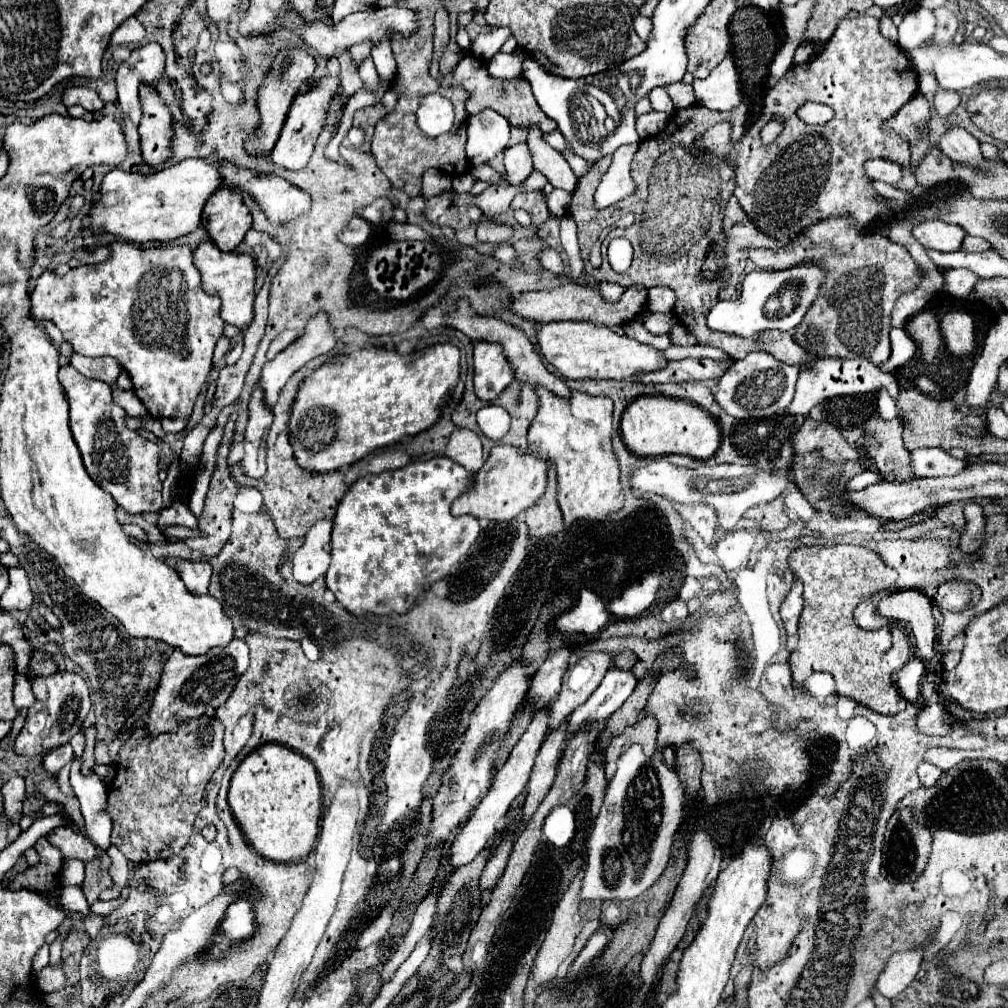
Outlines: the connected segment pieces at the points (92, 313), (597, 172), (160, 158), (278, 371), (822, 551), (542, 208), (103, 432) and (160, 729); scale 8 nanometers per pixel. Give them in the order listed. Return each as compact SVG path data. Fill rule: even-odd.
M115 241L109 251L111 255L107 261L73 267L63 277L53 277L51 271L43 271L31 293L31 315L35 319L53 321L61 329L65 341L69 341L79 355L115 357L131 375L133 391L151 417L187 419L211 369L215 343L223 333L225 323L219 317L221 299L211 297L201 289L201 273L193 265L193 249L189 245L139 249L131 243Z
M691 105L685 109L677 109L671 117L665 133L659 133L655 139L641 141L639 151L635 153L635 159L631 163L631 179L637 185L635 195L629 195L621 199L619 203L599 211L593 205L593 193L597 189L597 183L601 181L603 173L607 171L611 157L599 159L577 183L577 189L573 191L573 201L567 209L567 215L577 223L579 233L579 247L581 257L585 263L587 273L595 281L607 281L617 283L623 287L629 285L669 285L677 293L675 303L675 315L677 319L699 339L701 345L711 345L723 349L733 359L743 359L751 351L769 351L783 363L795 363L805 367L807 365L807 351L801 349L791 333L783 331L765 331L761 337L755 339L743 339L739 335L727 335L721 331L711 331L707 327L707 311L715 303L719 303L719 291L721 285L727 283L727 267L719 269L719 279L703 279L703 263L707 261L707 255L715 255L717 259L723 259L725 251L725 239L723 239L723 203L733 195L735 191L735 167L731 167L725 159L719 159L717 155L705 153L695 149L695 139L705 129L719 121L729 121L733 125L733 137L745 133L745 121L747 121L747 107L739 105L731 113L715 113L699 105ZM689 133L687 139L679 139L679 135ZM633 211L639 219L643 219L643 251L649 255L657 255L659 259L649 259L647 265L629 267L625 275L615 275L611 267L599 267L593 269L589 263L589 251L595 245L601 231L613 221L617 221L621 215ZM669 257L669 259L665 259Z
M141 87L141 103L143 103L143 119L139 123L141 135L141 151L143 159L149 165L159 165L169 157L173 123L171 113L163 99L159 99L153 87Z
M319 311L319 315L313 315L309 321L307 321L307 327L303 329L303 333L287 347L283 349L273 361L269 361L265 367L263 367L263 373L261 373L261 387L265 391L265 403L269 407L273 407L277 403L277 397L279 397L279 391L283 389L283 385L289 381L289 377L299 371L305 363L309 363L311 359L323 355L323 353L329 353L331 349L335 349L337 345L337 337L335 337L335 329L331 325L331 317L325 313L325 311Z
M833 545L833 547L799 547L791 553L789 565L795 575L803 581L803 597L805 607L799 619L799 643L789 657L791 675L795 683L803 683L815 671L827 671L835 677L837 693L851 697L877 713L893 715L905 707L905 699L899 695L899 689L893 679L893 671L901 669L909 661L909 643L907 635L899 627L891 627L889 631L865 631L859 629L853 621L853 611L857 609L859 601L871 597L873 593L887 591L897 579L897 573L887 567L875 551L869 551L861 545Z
M541 189L517 193L511 201L511 209L525 209L531 215L535 225L541 225L549 215L547 203L545 203L545 193Z
M71 365L59 367L59 381L69 401L69 423L73 439L81 451L89 477L109 491L117 505L127 513L161 511L161 481L159 481L159 445L127 429L125 409L111 399L111 387L97 379L87 379Z
M233 639L227 647L215 647L207 655L191 657L183 655L179 649L173 649L171 657L163 665L159 687L153 693L153 703L147 715L145 729L151 735L159 735L165 731L175 731L177 719L199 717L207 711L207 707L223 705L239 677L249 667L249 649L241 639Z

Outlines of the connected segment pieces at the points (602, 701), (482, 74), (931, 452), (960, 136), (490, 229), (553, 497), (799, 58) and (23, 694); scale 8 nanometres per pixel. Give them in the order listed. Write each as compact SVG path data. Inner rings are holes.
M611 667L605 679L601 681L601 685L595 689L595 693L571 713L567 739L571 739L573 733L587 721L603 723L611 713L615 713L623 705L623 701L633 693L635 685L637 685L637 679L633 669Z
M465 55L459 65L451 71L445 77L442 77L439 72L439 63L431 62L429 68L430 74L440 83L441 86L446 87L447 89L455 89L455 87L463 87L467 93L469 93L469 99L465 101L465 109L469 115L475 115L477 111L485 109L485 107L491 107L495 111L499 111L503 117L507 117L507 121L511 125L529 125L529 123L535 123L541 127L543 133L551 133L555 131L555 121L549 119L547 115L543 115L541 107L537 105L535 97L533 97L533 91L531 91L531 85L527 83L525 77L517 77L517 79L511 79L507 83L503 83L501 79L495 79L489 75L487 71L487 65L473 57L473 55Z
M915 449L911 451L911 469L917 477L943 477L957 475L967 463L951 457L941 449Z
M949 125L945 129L939 139L939 149L953 161L967 161L979 165L983 159L979 151L979 141L959 125Z
M483 219L477 225L477 239L479 241L499 245L499 243L509 243L513 237L515 237L515 227L511 227L511 225L495 223L495 221L489 221L489 219Z
M551 461L549 471L547 471L547 491L543 493L543 499L535 503L535 507L529 507L525 511L525 521L529 525L531 537L545 537L545 535L555 535L565 529L563 517L559 511L557 503L557 475L555 475L555 465Z
M804 41L796 50L793 57L793 64L799 65L809 61L814 53L815 43Z
M15 675L15 687L13 687L13 703L15 707L29 709L35 703L35 695L31 691L31 683L25 675Z

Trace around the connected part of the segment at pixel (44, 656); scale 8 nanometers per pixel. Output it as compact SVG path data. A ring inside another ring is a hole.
M35 651L29 663L29 671L33 671L33 675L51 675L57 671L57 663L47 651Z

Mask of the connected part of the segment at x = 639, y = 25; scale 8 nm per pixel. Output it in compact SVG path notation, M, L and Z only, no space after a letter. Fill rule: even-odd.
M641 15L635 17L635 31L646 42L649 33L651 33L651 19L649 17L641 17Z

